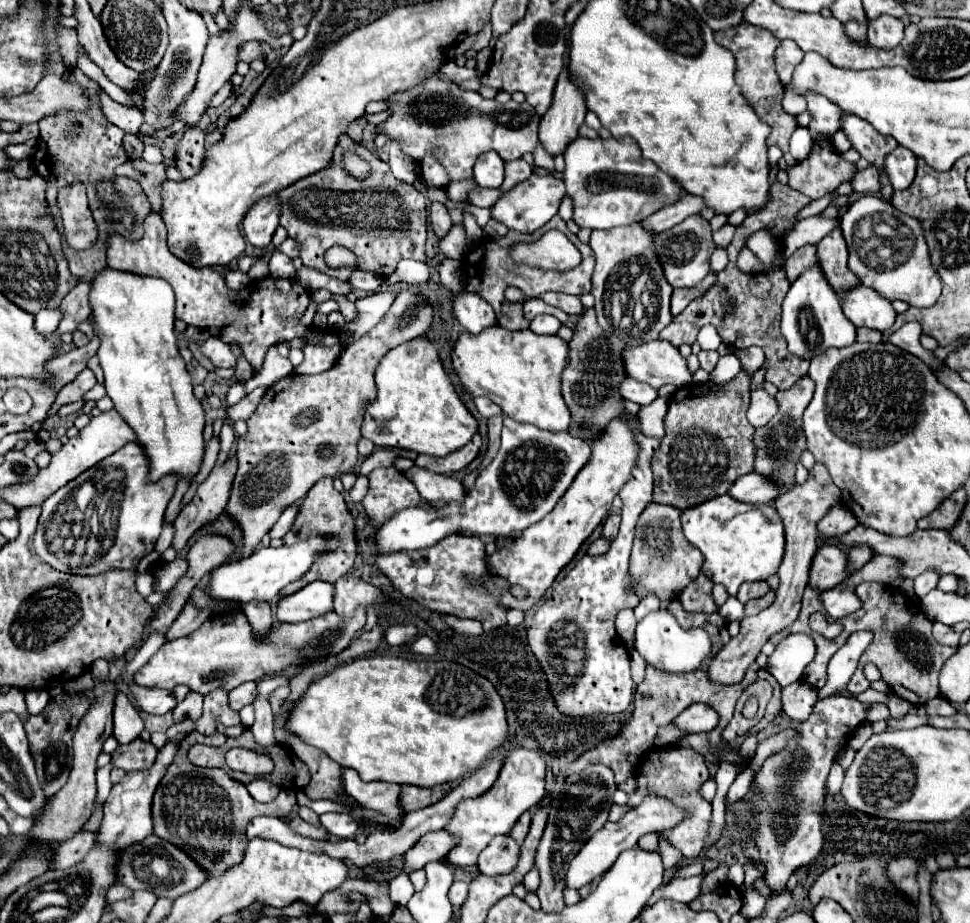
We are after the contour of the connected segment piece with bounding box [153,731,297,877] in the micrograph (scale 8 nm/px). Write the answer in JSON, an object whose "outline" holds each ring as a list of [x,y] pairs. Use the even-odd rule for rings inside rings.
{"outline":[[[199,731],[189,733],[181,743],[175,761],[169,767],[169,773],[161,779],[161,785],[157,787],[157,793],[153,797],[155,835],[185,851],[197,865],[201,865],[203,871],[209,873],[209,877],[225,873],[233,865],[239,865],[239,861],[245,857],[245,849],[249,843],[249,839],[245,837],[245,827],[253,817],[271,815],[287,819],[297,803],[293,789],[287,791],[281,789],[277,799],[271,803],[257,803],[249,795],[247,787],[233,781],[225,771],[201,769],[189,763],[187,759],[189,747],[193,747],[195,743],[223,745],[225,739],[227,737],[223,733],[213,735],[201,735]]]}

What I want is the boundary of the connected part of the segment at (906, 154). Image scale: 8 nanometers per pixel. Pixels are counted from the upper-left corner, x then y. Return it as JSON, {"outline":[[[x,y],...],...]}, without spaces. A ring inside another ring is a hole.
{"outline":[[[897,147],[893,153],[887,155],[885,159],[885,169],[889,173],[891,185],[893,189],[907,189],[915,177],[915,165],[917,165],[917,157],[913,155],[913,151],[905,149],[905,147]]]}

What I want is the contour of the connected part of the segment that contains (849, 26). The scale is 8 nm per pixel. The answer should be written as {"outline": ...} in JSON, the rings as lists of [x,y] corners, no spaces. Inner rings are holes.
{"outline":[[[847,21],[845,31],[849,37],[855,37],[855,41],[861,41],[861,45],[867,45],[867,25],[863,21]]]}

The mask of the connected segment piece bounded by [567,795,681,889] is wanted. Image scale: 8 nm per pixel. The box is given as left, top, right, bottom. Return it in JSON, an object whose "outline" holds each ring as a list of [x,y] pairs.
{"outline":[[[645,797],[645,801],[637,807],[627,811],[617,823],[607,823],[601,831],[597,831],[583,849],[573,857],[567,873],[567,887],[581,889],[585,885],[591,885],[591,881],[599,875],[603,875],[617,859],[617,855],[625,849],[633,849],[641,835],[655,833],[657,829],[667,829],[669,825],[681,821],[681,809],[677,809],[671,801],[665,801],[665,797]]]}

